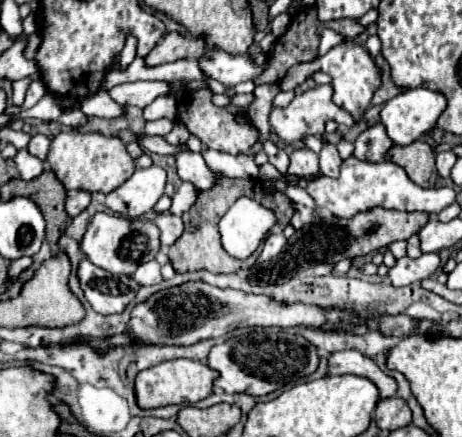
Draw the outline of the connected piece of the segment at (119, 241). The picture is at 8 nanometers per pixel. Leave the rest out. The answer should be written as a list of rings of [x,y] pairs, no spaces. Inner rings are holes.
[[[96,213],[86,227],[86,233],[80,241],[80,249],[96,267],[106,269],[110,273],[118,273],[118,275],[132,275],[140,263],[152,261],[156,257],[160,249],[158,227],[142,219],[130,221],[118,215]]]

